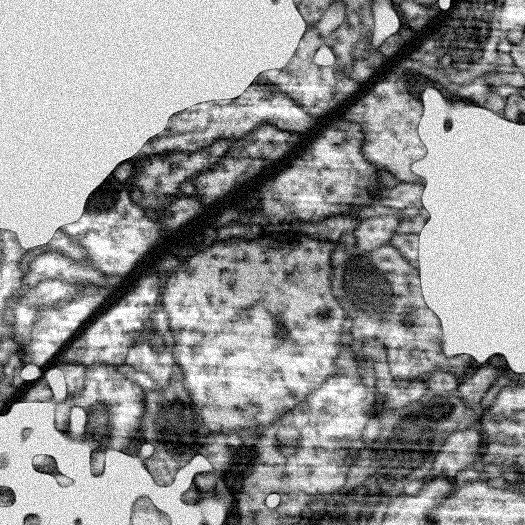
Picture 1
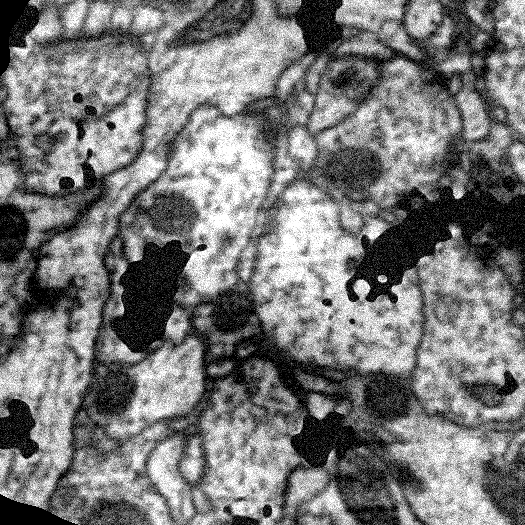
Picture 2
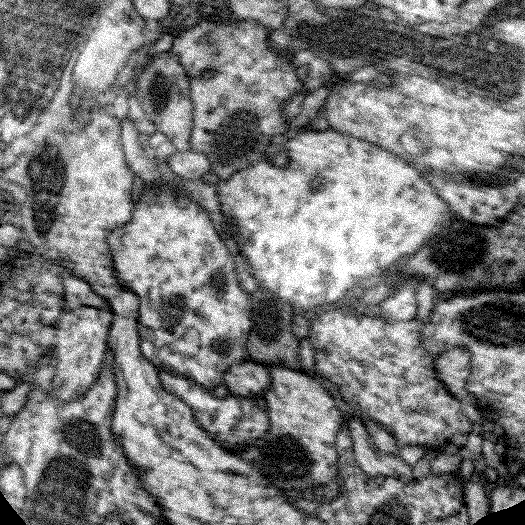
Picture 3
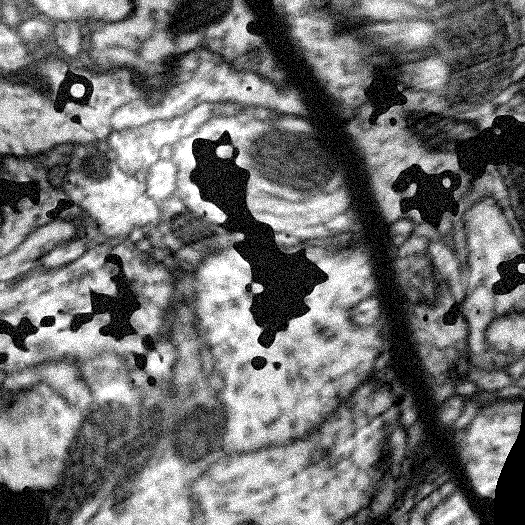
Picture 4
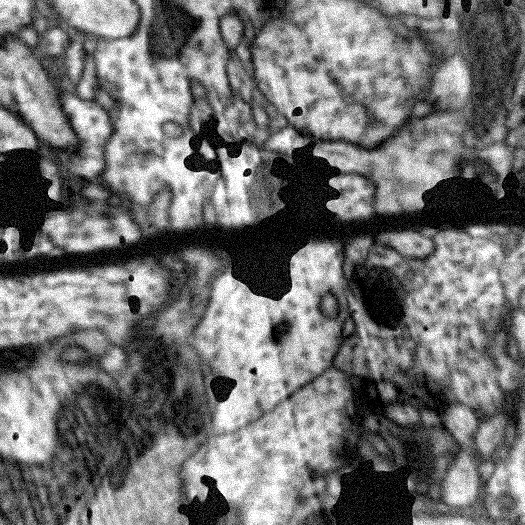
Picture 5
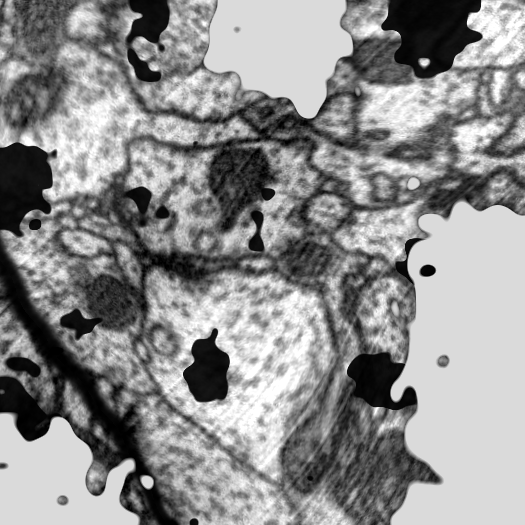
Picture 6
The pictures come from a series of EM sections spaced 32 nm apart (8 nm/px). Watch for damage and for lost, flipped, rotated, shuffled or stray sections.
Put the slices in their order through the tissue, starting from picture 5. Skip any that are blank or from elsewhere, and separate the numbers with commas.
5, 6, 4, 2, 3, 1

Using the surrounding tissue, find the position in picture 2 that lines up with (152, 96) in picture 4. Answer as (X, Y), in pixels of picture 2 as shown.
(73, 305)

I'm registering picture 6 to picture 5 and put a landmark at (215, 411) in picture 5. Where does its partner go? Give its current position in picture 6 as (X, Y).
(281, 457)

